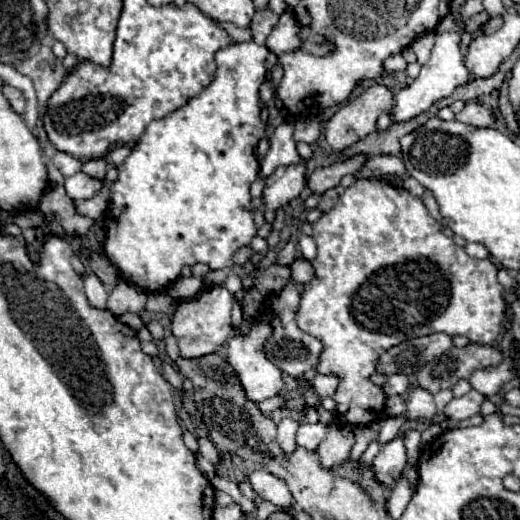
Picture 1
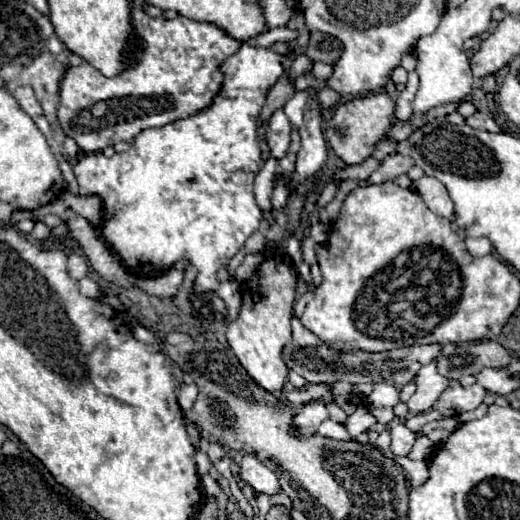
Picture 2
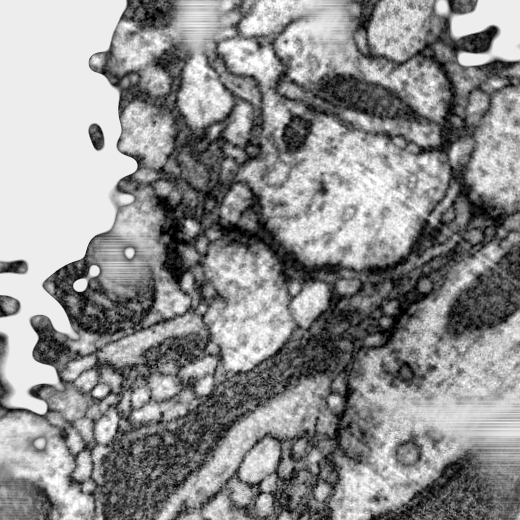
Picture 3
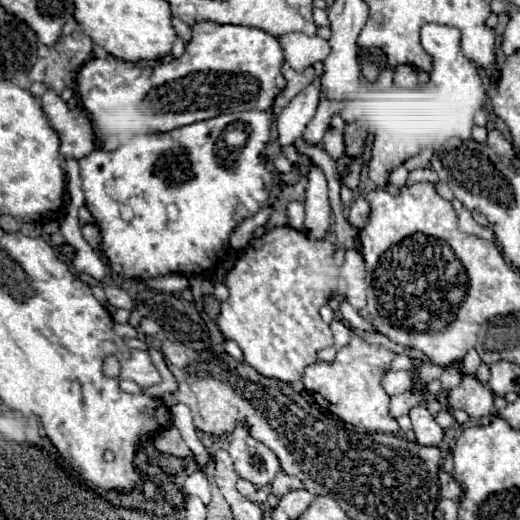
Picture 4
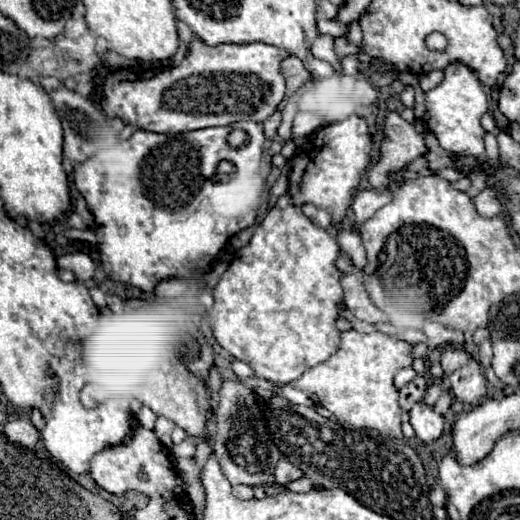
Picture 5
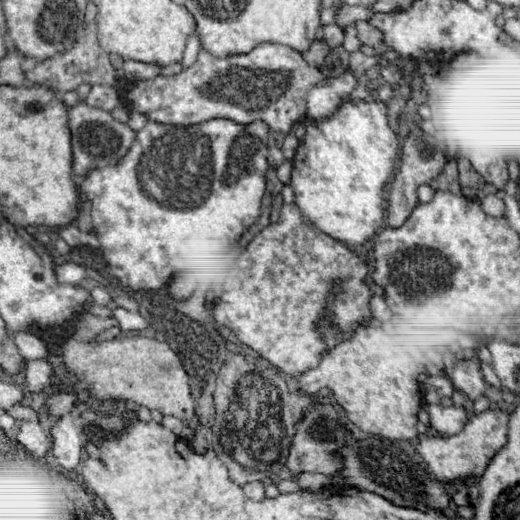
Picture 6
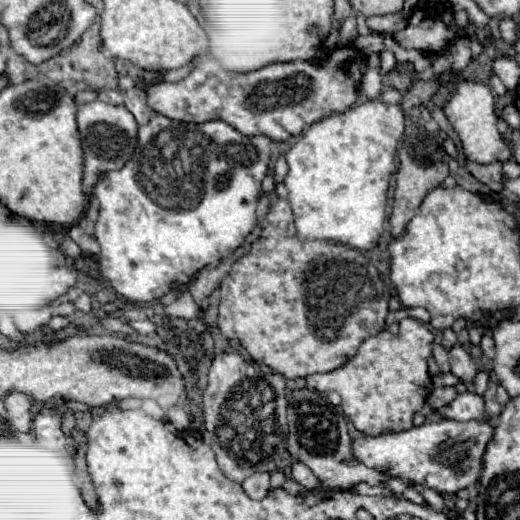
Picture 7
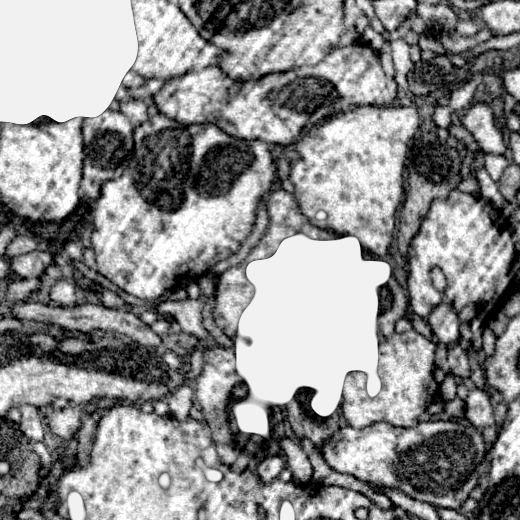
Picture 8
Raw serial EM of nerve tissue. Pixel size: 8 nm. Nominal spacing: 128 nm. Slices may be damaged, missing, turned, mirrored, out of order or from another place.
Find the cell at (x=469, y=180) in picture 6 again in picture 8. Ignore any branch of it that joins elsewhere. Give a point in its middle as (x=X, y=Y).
(x=510, y=183)

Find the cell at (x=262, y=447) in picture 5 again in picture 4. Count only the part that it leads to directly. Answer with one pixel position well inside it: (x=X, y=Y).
(x=251, y=461)

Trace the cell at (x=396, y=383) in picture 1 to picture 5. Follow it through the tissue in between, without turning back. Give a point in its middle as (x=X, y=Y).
(x=356, y=386)

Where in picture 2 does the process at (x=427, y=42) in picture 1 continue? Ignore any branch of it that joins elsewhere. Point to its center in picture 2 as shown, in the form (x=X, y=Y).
(x=404, y=108)

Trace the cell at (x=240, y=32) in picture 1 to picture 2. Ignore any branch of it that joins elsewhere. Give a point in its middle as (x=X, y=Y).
(x=270, y=36)

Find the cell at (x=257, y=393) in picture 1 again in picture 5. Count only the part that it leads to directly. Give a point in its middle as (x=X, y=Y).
(x=274, y=310)

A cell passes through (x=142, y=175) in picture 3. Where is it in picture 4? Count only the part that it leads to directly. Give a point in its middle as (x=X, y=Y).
(x=400, y=176)

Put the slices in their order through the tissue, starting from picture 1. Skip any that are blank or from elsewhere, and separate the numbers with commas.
1, 2, 3, 4, 5, 6, 7, 8

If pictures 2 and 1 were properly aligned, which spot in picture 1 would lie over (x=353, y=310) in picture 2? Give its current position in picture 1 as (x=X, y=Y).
(x=359, y=300)

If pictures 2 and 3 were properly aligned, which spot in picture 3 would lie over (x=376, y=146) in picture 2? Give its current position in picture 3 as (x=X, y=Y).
(x=142, y=146)

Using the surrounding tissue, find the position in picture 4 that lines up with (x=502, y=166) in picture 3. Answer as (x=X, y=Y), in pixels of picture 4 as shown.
(x=22, y=171)

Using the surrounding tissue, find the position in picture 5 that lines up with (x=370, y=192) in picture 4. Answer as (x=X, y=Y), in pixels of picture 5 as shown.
(x=362, y=182)

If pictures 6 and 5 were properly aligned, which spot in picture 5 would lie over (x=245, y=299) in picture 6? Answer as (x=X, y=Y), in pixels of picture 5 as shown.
(x=235, y=310)

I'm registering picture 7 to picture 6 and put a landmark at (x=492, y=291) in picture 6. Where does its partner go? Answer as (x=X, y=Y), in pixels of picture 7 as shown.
(x=494, y=286)

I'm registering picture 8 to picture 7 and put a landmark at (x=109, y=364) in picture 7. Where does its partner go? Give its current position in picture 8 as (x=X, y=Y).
(x=110, y=364)

